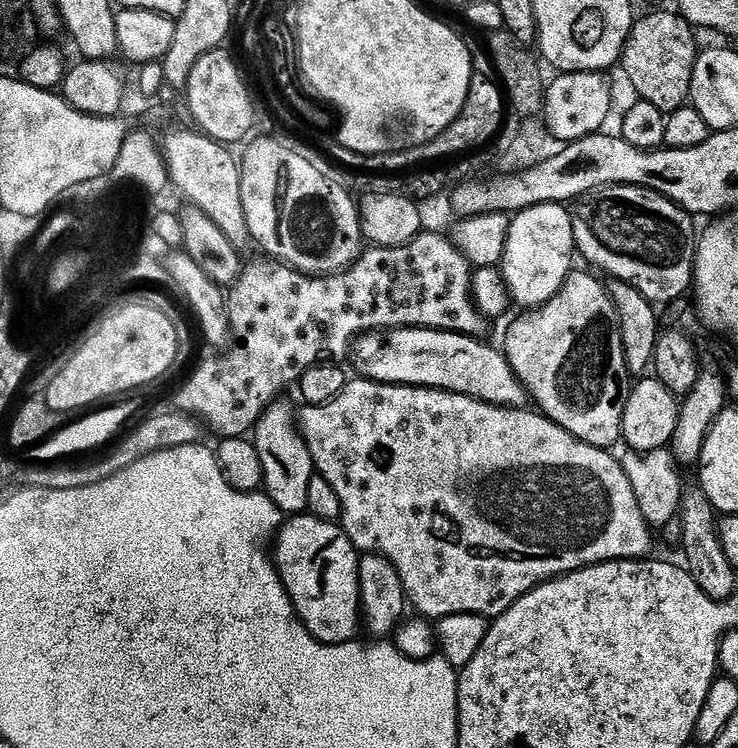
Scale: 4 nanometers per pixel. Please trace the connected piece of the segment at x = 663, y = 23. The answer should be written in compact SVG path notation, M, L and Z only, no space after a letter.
M672 10L652 12L633 23L632 33L624 43L622 65L639 99L658 106L658 110L665 114L671 114L689 103L692 71L698 55L695 34L691 24Z

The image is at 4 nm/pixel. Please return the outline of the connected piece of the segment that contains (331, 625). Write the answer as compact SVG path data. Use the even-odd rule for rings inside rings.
M296 514L292 520L279 529L278 539L275 541L274 563L280 574L280 580L296 607L296 614L304 623L304 629L311 634L312 639L321 644L346 644L357 639L356 627L362 624L360 610L360 583L358 582L358 566L360 556L352 545L352 540L339 523L331 520L318 520L311 514Z

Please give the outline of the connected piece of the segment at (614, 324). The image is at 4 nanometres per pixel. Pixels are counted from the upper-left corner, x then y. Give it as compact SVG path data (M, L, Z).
M579 270L573 271L569 275L568 279L564 281L563 286L560 287L560 293L554 298L550 298L541 304L538 308L533 308L521 320L516 320L512 324L512 329L508 332L508 341L502 345L502 351L508 358L508 365L516 372L516 376L519 378L521 384L524 386L525 392L534 401L536 400L535 407L539 409L543 415L548 419L553 420L558 426L562 426L571 435L576 436L582 442L586 442L590 446L595 448L603 448L605 450L615 449L615 444L618 445L622 440L622 433L624 431L624 411L626 410L626 402L628 396L632 393L634 387L634 377L631 372L628 371L626 366L626 354L622 350L622 334L620 333L620 319L616 313L616 307L614 302L610 298L607 287L603 283L599 284L594 277L593 273L579 272Z

